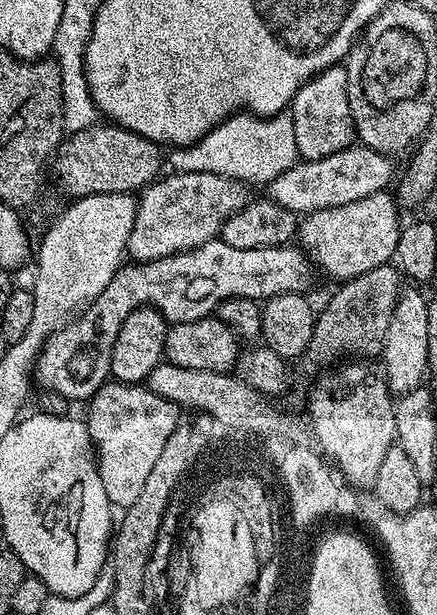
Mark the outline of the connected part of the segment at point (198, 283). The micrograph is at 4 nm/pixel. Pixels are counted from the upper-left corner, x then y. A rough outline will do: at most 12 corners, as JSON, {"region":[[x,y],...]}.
{"region":[[221,239],[118,268],[51,334],[34,380],[71,403],[108,380],[125,319],[171,325],[225,299],[306,294],[291,243]]}

